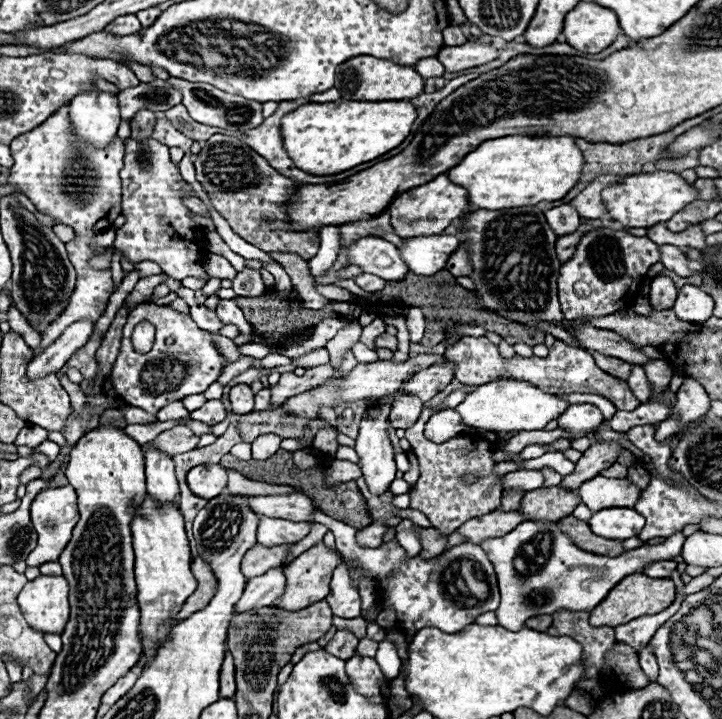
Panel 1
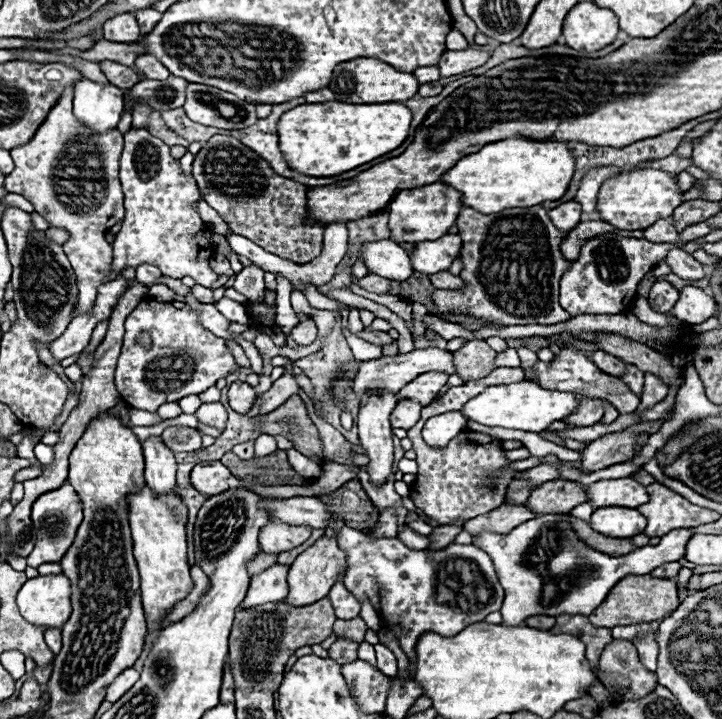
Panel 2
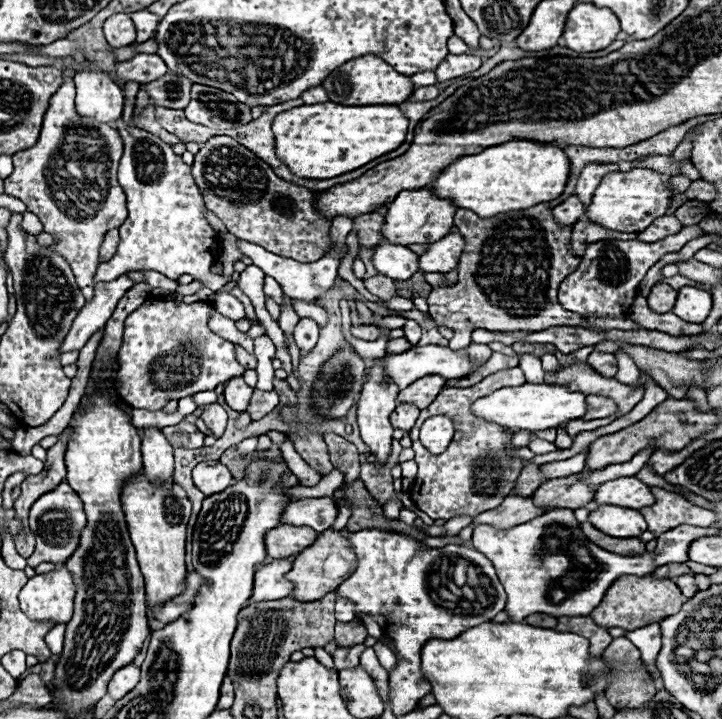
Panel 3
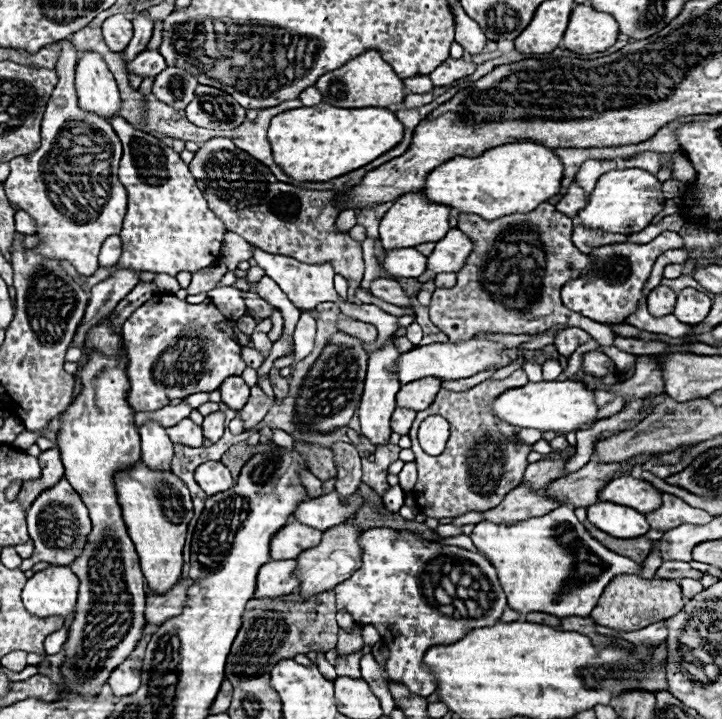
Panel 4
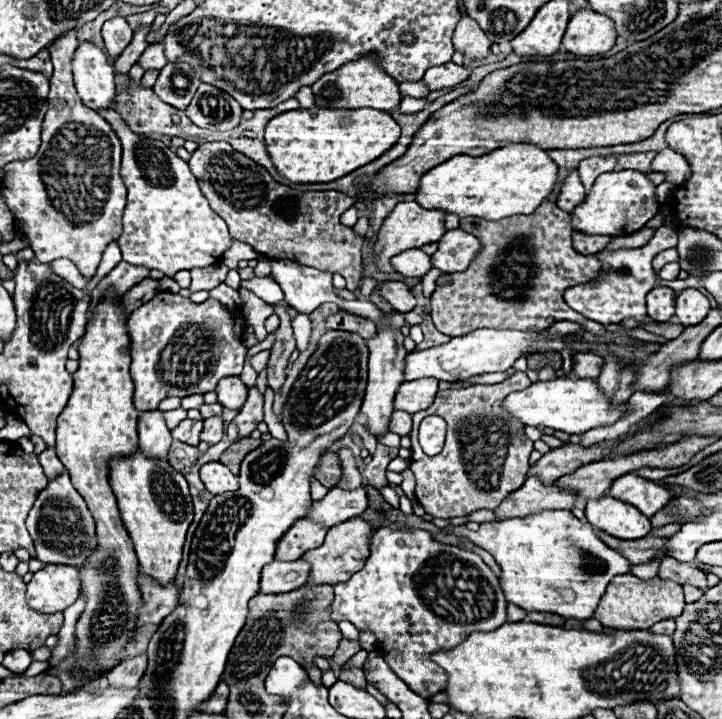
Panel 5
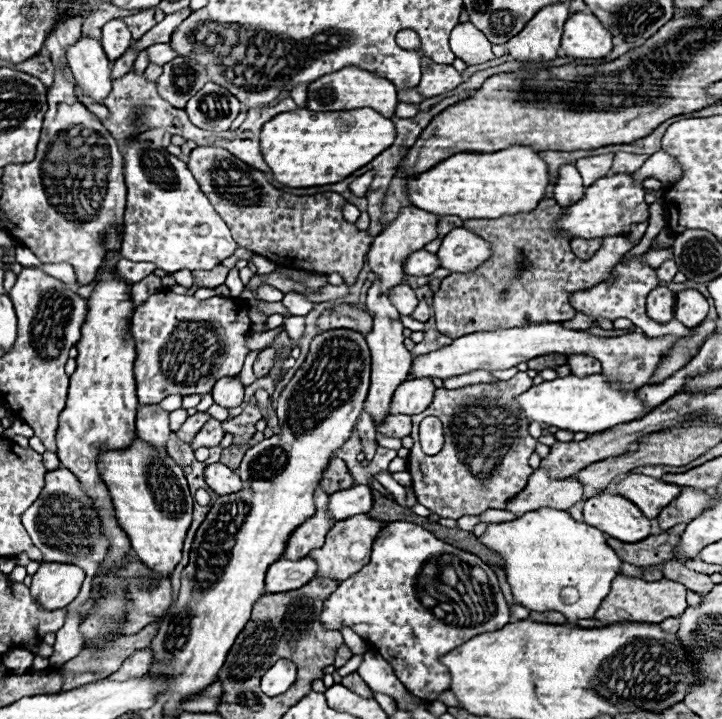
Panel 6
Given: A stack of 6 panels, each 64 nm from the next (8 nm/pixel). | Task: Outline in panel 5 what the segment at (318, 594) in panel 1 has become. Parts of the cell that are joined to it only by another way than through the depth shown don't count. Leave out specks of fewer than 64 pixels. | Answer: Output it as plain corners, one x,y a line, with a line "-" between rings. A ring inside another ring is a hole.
356,516
352,520
346,520
346,522
340,522
336,526
332,526
326,534
326,540
320,548
314,548
314,550
308,550
308,554
304,554
302,558
306,562
312,564
312,570
310,570
310,578
306,582
306,586
316,586
318,582
328,582
328,584
336,584
336,582
344,582
348,580
356,570
362,570
364,568
364,562
370,554
370,536
374,534
374,526
370,522
366,522
364,518

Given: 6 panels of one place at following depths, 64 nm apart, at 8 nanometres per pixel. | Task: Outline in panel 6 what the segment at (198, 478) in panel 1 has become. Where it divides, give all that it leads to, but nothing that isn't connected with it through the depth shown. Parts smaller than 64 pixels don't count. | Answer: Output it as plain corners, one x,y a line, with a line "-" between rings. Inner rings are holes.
220,462
208,466
208,468
204,470
204,476
206,476
208,486
210,486
216,494
220,494
220,496
242,490
242,480
240,480
240,476
238,476
234,470
230,470
230,468
226,468
224,464
220,464

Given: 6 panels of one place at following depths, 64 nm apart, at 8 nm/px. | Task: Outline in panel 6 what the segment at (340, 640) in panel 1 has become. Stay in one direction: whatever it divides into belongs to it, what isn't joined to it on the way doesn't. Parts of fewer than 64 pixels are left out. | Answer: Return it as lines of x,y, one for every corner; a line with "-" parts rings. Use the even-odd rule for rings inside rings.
356,672
344,676
344,678
342,678
342,684
344,684
348,690
352,690
354,694
360,694
362,698
372,698
372,690
366,686
366,682
364,682

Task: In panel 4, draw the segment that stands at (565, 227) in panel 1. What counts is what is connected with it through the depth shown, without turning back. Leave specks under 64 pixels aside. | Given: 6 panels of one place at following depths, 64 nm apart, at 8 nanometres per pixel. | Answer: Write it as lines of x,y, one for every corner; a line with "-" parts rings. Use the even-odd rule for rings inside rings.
572,180
572,184
568,186
568,192
562,196
562,200
556,204
556,210
560,210
562,214
574,218
578,214
580,208
584,208
586,204
586,194
584,190
576,184
576,180

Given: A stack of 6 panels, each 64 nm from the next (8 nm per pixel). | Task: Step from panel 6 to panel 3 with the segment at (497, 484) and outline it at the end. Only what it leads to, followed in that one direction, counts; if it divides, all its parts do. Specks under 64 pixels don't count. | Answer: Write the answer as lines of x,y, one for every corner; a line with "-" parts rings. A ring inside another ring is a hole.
508,368
500,370
482,382
470,386
470,388
444,388
438,398
420,412
420,418
416,420
414,428
410,430
412,448
416,452
418,462
418,478
414,480
410,488
410,496
414,504
426,512
434,520
450,520
454,516
470,514
478,516
486,510
492,510
500,506
500,502
508,496
508,492
516,486
516,480
524,468
524,460
514,456
512,436
506,434
504,426
498,426
496,422
488,422
484,418
478,418
472,414
472,402
478,398
488,396
492,390
500,390
504,386
520,386
524,384
524,372
520,368
-
434,414
448,414
454,422
454,438
446,452
442,454
430,454
418,440
418,430
422,422

